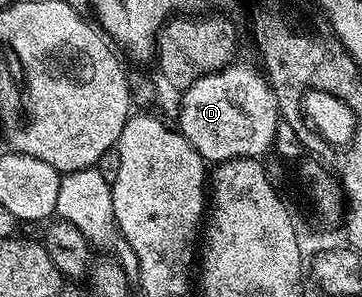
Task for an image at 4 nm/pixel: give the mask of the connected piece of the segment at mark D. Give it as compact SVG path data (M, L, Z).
M235 62L219 72L209 72L192 82L181 93L182 109L178 112L181 134L207 162L262 158L274 147L276 126L280 119L278 103L270 82L250 64Z

